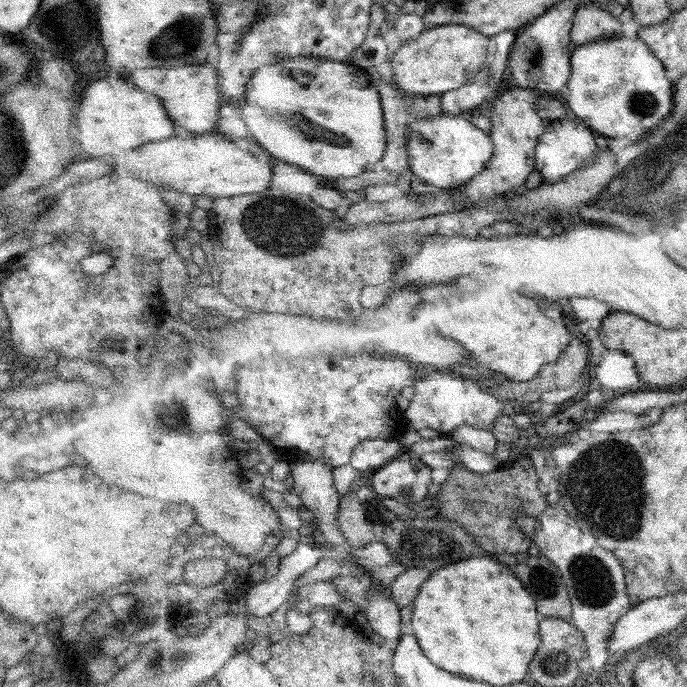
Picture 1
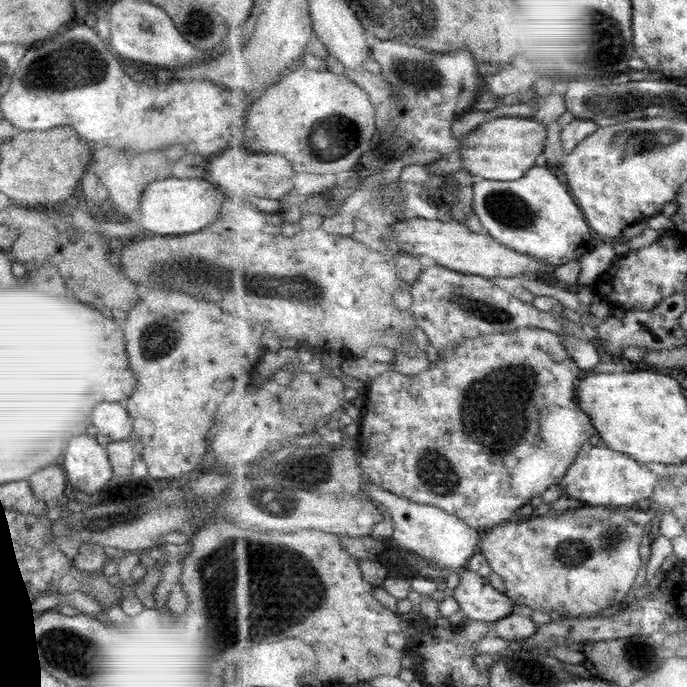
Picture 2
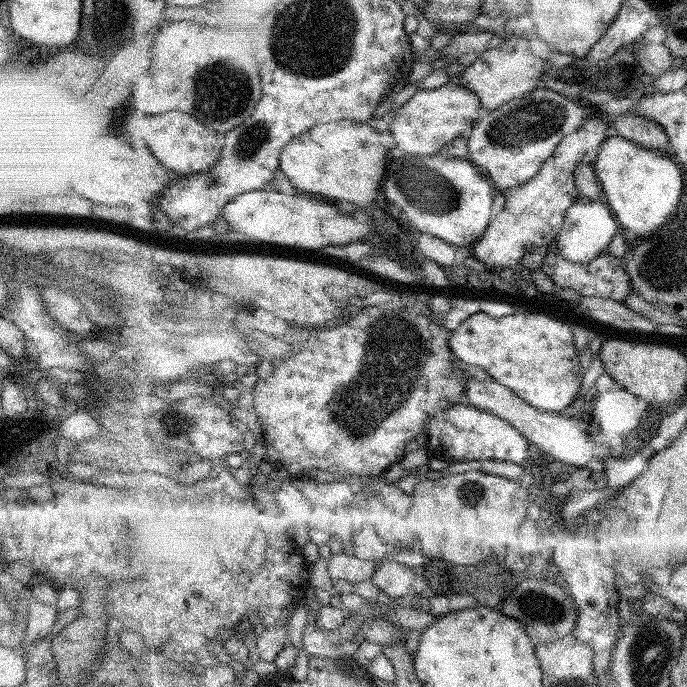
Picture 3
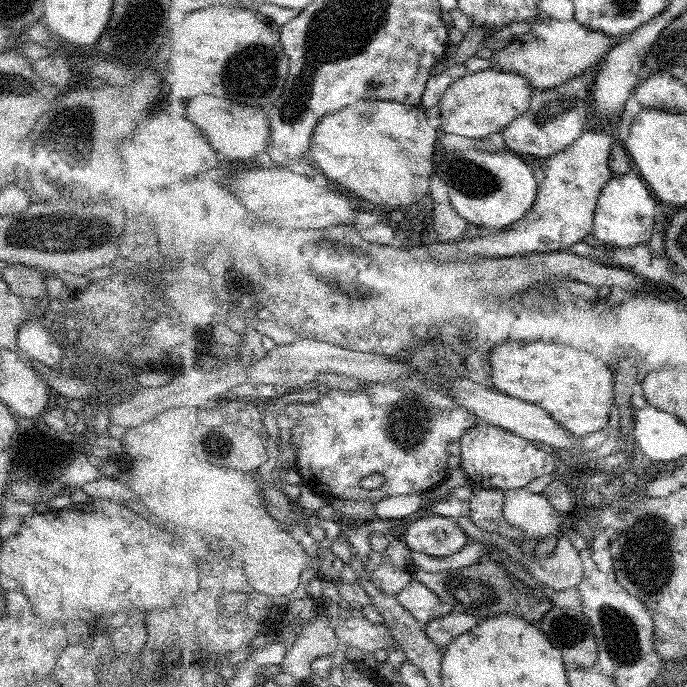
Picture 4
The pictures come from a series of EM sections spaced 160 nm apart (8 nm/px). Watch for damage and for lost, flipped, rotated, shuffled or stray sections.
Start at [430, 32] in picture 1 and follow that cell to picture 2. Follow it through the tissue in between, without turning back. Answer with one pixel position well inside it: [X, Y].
[507, 150]

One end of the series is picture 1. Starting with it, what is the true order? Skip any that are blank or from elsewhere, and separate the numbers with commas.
1, 4, 3, 2

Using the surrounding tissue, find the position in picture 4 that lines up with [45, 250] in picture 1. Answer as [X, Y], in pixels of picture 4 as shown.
[107, 273]

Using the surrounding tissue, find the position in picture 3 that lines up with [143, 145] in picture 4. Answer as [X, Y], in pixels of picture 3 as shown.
[105, 160]

